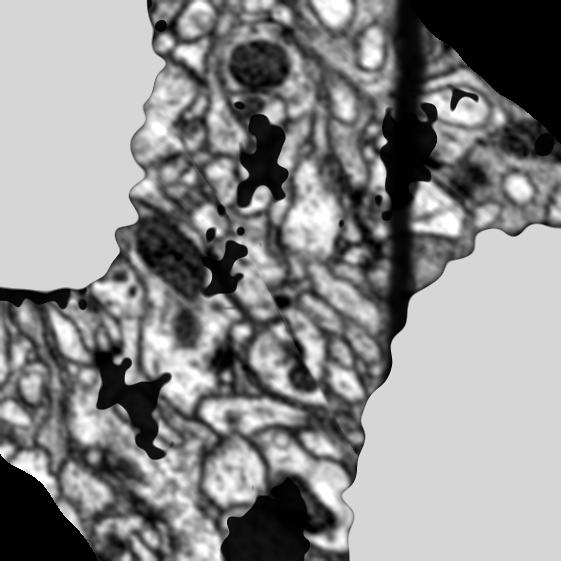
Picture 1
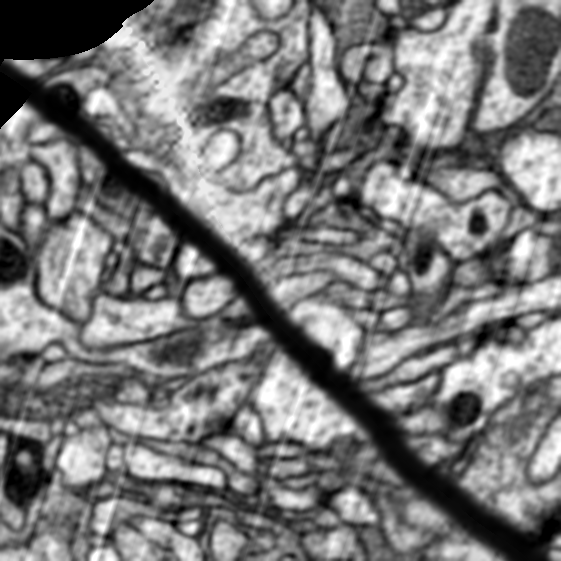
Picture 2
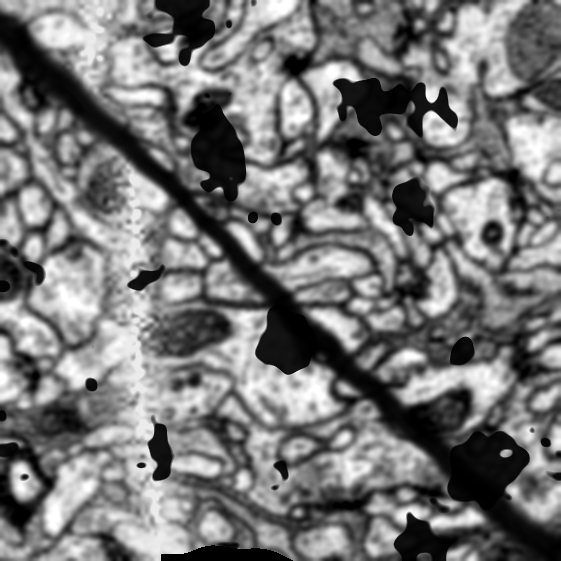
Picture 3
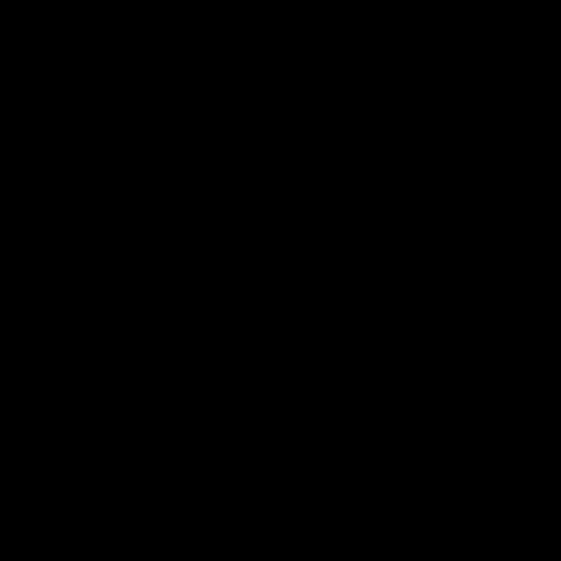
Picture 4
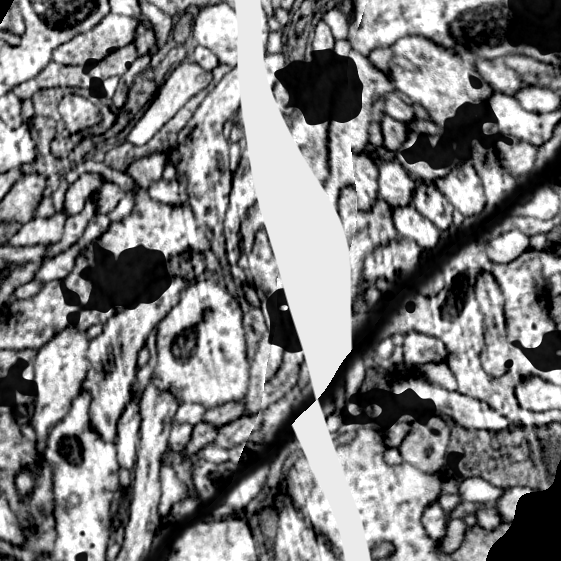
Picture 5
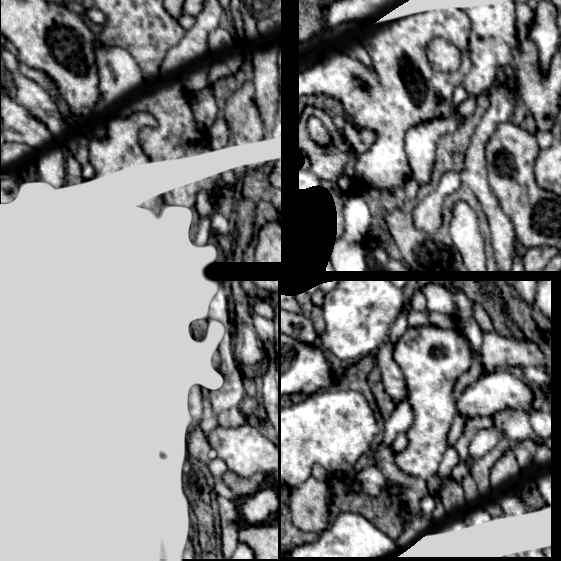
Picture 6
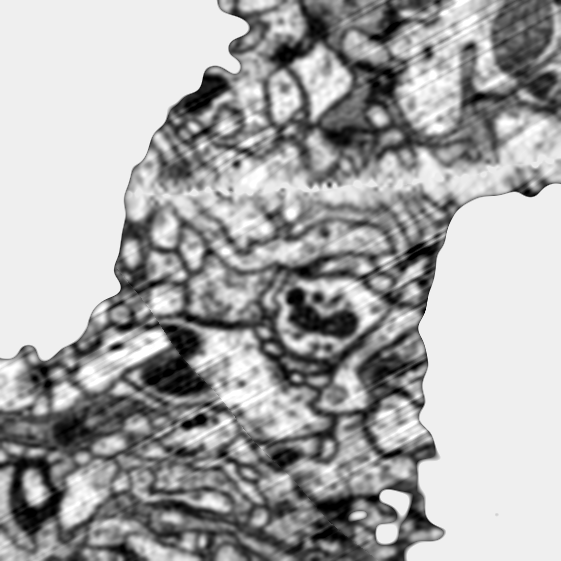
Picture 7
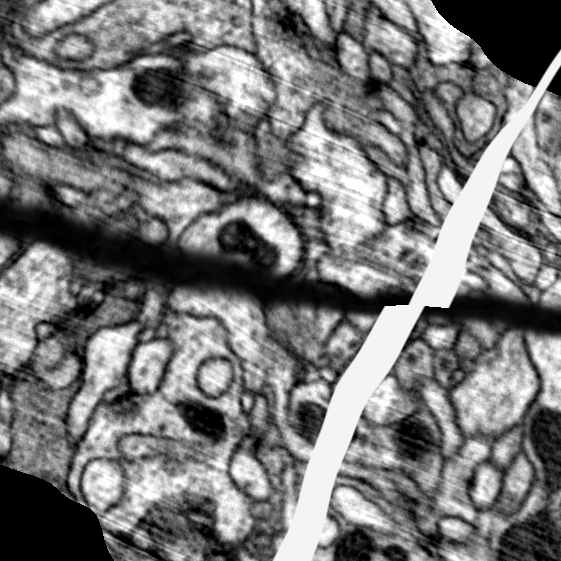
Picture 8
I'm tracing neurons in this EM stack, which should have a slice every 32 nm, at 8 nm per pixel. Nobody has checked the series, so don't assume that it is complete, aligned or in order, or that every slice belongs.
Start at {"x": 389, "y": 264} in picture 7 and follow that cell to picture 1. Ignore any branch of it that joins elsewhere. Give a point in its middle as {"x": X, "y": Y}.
{"x": 364, "y": 348}

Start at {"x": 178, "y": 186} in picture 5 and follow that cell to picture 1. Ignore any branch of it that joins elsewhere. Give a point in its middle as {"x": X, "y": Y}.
{"x": 165, "y": 479}

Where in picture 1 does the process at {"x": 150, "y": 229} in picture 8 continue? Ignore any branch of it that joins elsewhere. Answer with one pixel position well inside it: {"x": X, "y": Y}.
{"x": 344, "y": 383}

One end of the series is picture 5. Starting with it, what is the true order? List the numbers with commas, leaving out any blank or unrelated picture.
5, 2, 8, 6, 7, 3, 1

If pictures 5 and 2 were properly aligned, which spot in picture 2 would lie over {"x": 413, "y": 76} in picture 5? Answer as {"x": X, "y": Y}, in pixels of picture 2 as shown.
{"x": 77, "y": 279}

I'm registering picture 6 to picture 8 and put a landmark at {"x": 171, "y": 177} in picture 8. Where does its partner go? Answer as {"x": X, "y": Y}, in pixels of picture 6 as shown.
{"x": 26, "y": 100}

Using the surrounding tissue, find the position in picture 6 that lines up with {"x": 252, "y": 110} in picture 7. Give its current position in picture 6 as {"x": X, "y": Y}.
{"x": 422, "y": 30}

